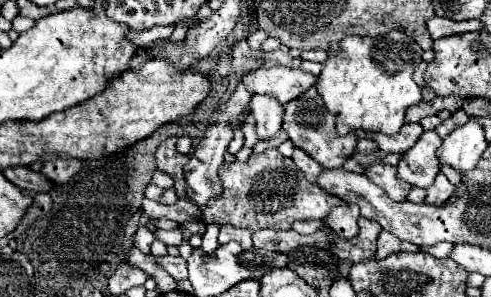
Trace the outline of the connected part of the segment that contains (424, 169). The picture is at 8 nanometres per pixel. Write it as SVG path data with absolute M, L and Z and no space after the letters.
M424 131L412 149L404 153L398 163L398 177L416 187L432 185L436 173L440 171L440 161L436 157L436 149L442 139L436 131Z

